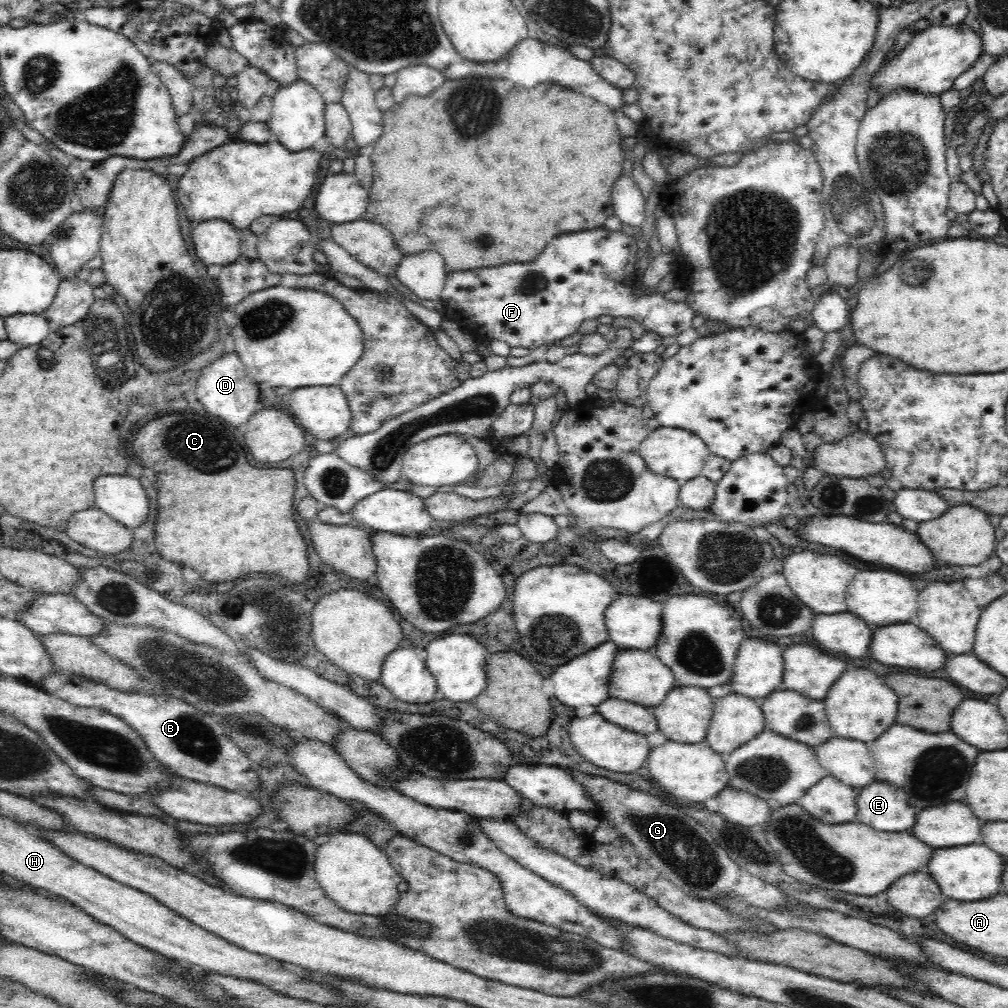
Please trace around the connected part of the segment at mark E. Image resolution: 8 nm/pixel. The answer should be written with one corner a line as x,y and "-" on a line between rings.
874,780
857,790
856,820
880,832
910,830
916,812
908,800
906,791

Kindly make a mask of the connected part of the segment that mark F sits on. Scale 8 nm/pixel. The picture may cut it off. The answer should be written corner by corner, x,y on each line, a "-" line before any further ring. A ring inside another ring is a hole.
605,226
592,227
554,238
544,248
544,252
541,252
532,262
516,262
516,264
500,265
498,268
482,267
449,273
441,290
441,301
446,318
468,329
480,341
502,340
512,348
524,346
530,350
540,348
542,344
554,340
562,340
576,333
584,320
598,319
602,314
608,314
613,318
618,316
634,318
646,331
656,332
662,339
667,336
677,337
691,327
694,313
684,301
670,301
662,293
634,297
631,291
632,284
628,278
632,266
637,262
636,251
636,241
631,235
621,230
611,231

